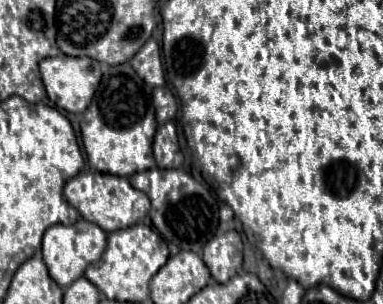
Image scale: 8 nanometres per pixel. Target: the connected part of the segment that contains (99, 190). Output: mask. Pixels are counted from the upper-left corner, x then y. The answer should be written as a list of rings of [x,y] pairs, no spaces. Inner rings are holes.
[[[80,172],[76,178],[68,180],[64,186],[66,200],[84,216],[84,220],[98,224],[102,230],[112,232],[138,224],[150,210],[150,198],[136,190],[128,178],[100,172]]]

